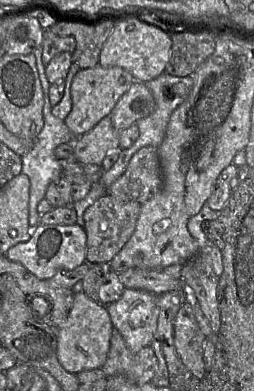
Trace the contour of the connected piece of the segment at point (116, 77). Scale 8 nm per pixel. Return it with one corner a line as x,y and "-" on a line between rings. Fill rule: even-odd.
98,64
92,68
80,69
71,85
72,109
64,120
66,126
77,138
92,130
113,110
134,82
132,74
121,67
105,68

